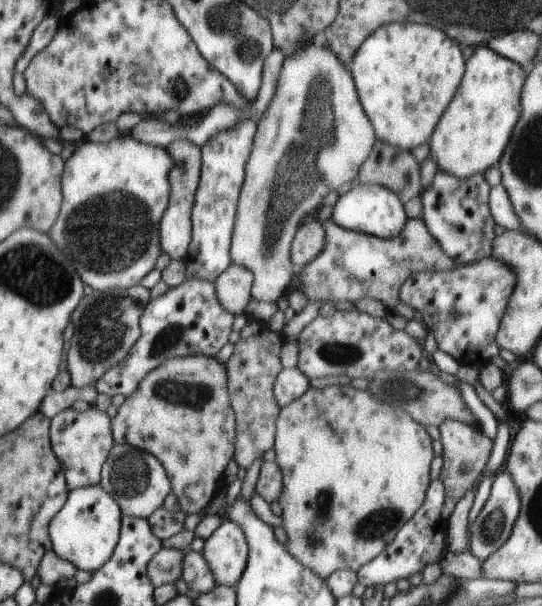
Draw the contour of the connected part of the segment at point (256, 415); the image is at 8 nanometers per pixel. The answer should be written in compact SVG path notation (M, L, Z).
M248 320L241 330L239 341L233 345L233 354L227 360L227 387L229 401L235 414L235 461L247 468L274 446L275 424L281 409L274 398L273 385L283 369L280 349L286 342L282 333L271 330L266 321Z

